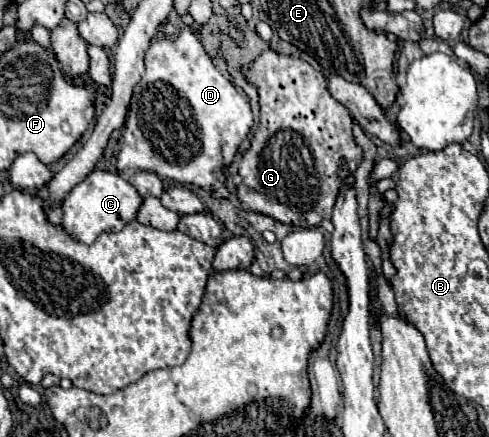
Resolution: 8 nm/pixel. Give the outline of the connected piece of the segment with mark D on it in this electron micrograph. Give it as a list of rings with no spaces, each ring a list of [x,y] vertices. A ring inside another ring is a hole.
[[[184,27],[176,39],[154,39],[146,51],[146,71],[140,83],[134,87],[116,167],[120,173],[126,173],[128,169],[152,171],[176,183],[198,185],[216,199],[228,199],[230,191],[226,187],[226,167],[234,161],[240,143],[250,135],[252,127],[254,115],[248,99],[242,97],[236,87],[216,69],[200,39]]]

